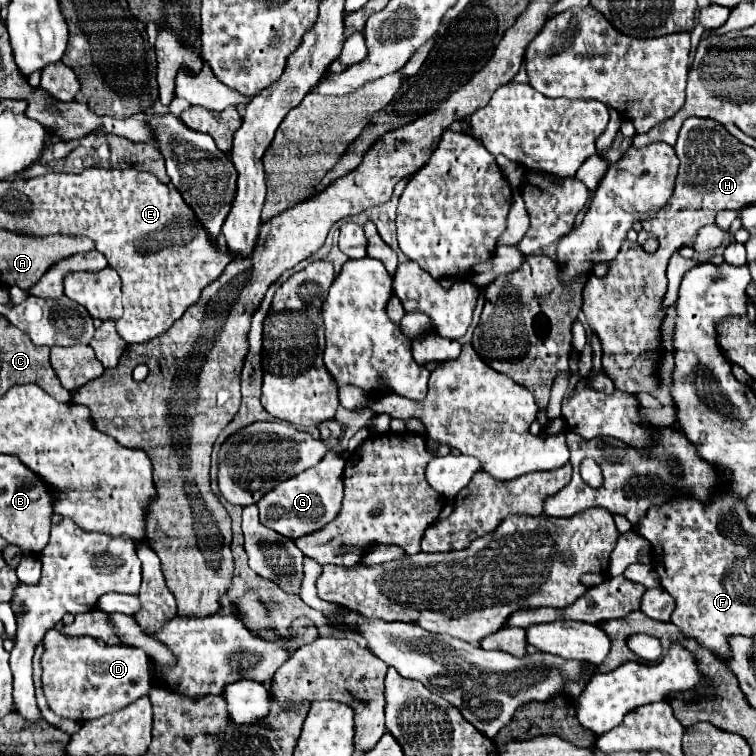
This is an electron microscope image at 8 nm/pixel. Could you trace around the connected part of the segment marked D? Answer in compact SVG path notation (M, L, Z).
M49 630L43 638L43 656L41 656L41 690L43 696L47 698L49 708L71 720L91 720L91 718L101 718L105 714L117 712L137 698L145 696L151 688L151 670L149 670L149 658L143 650L131 648L131 646L103 646L103 642L95 642L95 638L67 638L65 634L59 634L57 630Z

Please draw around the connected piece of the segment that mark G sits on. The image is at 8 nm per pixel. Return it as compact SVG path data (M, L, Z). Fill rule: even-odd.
M327 452L323 456L323 460L311 468L307 468L305 472L281 480L273 490L269 490L259 502L259 520L273 528L275 532L287 536L287 538L299 538L305 536L309 532L315 532L319 528L323 528L327 522L331 522L339 508L341 508L341 500L343 500L343 458L337 456L335 452Z

